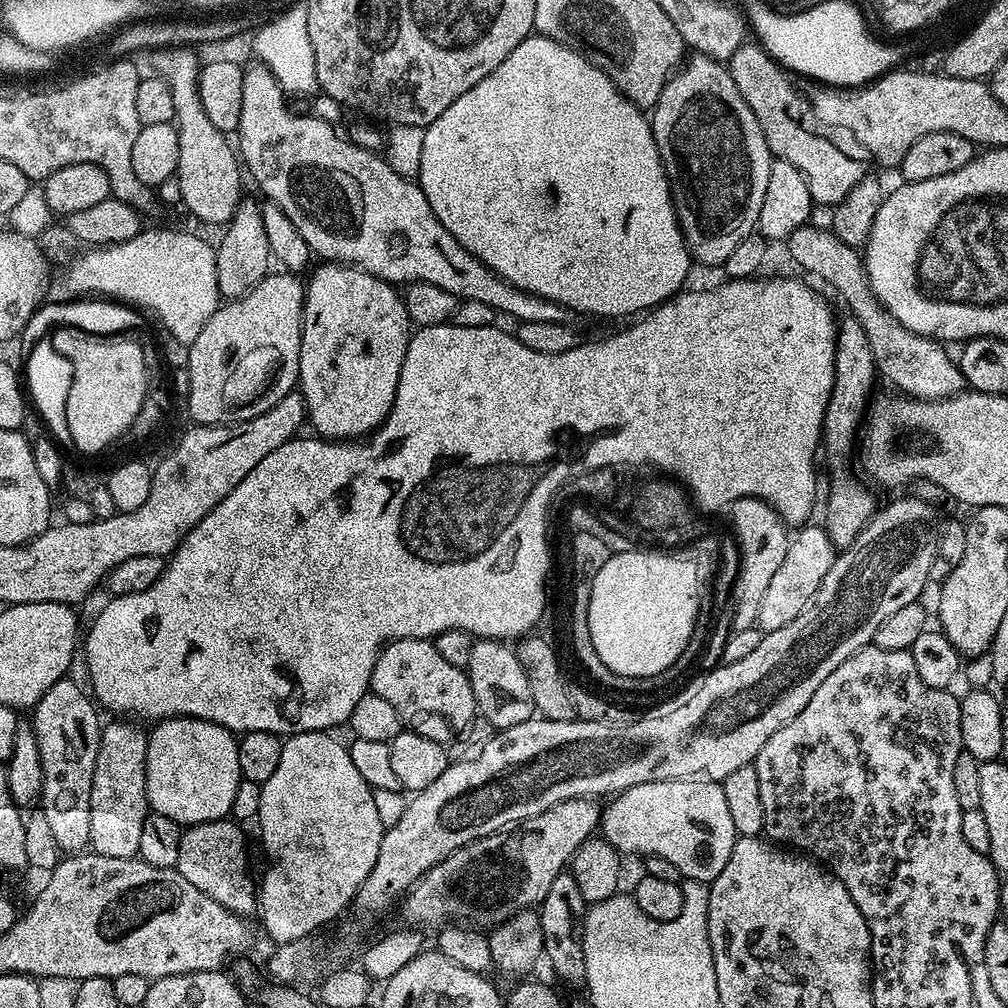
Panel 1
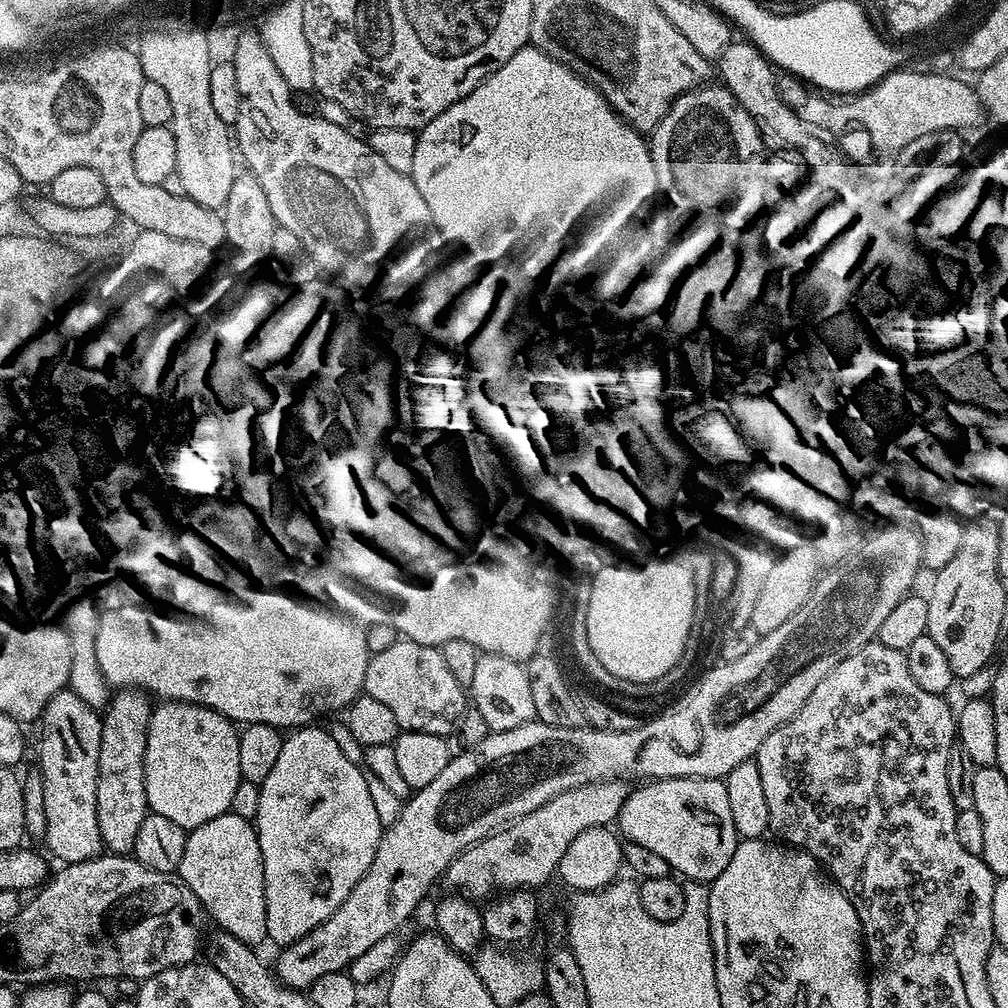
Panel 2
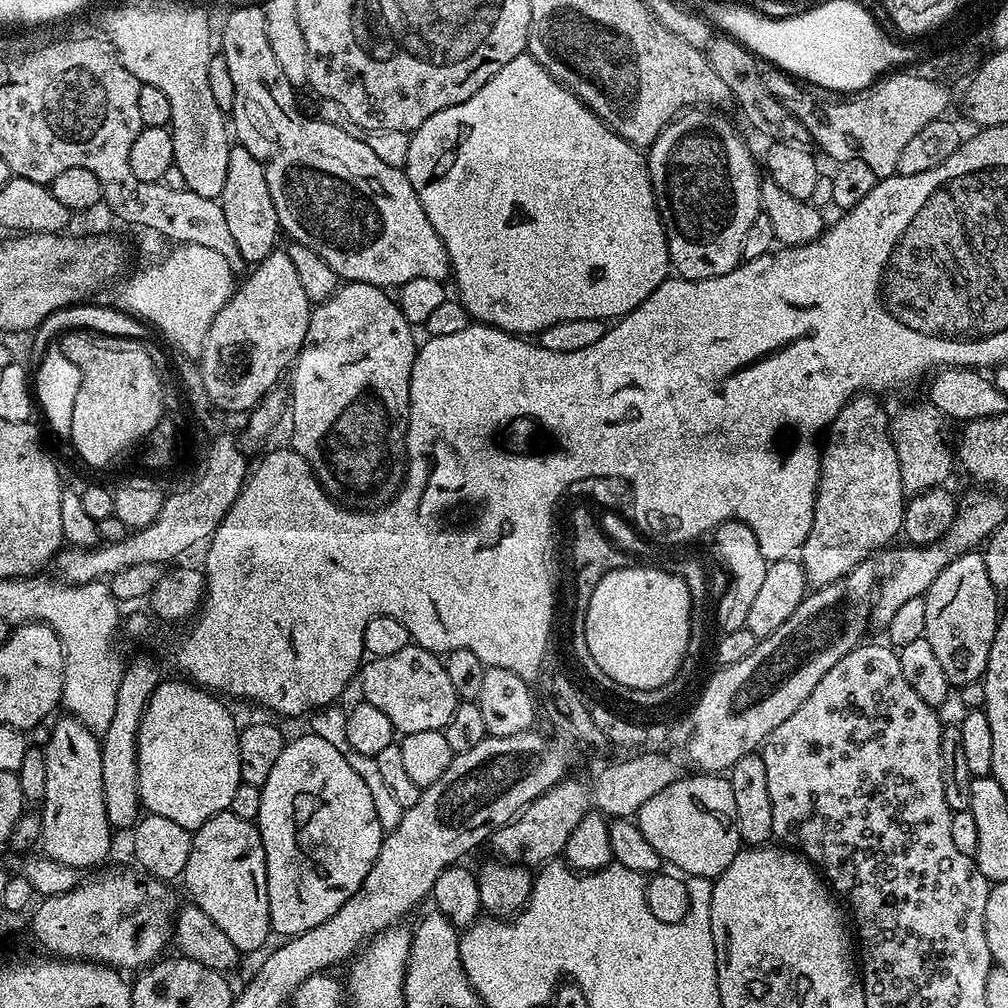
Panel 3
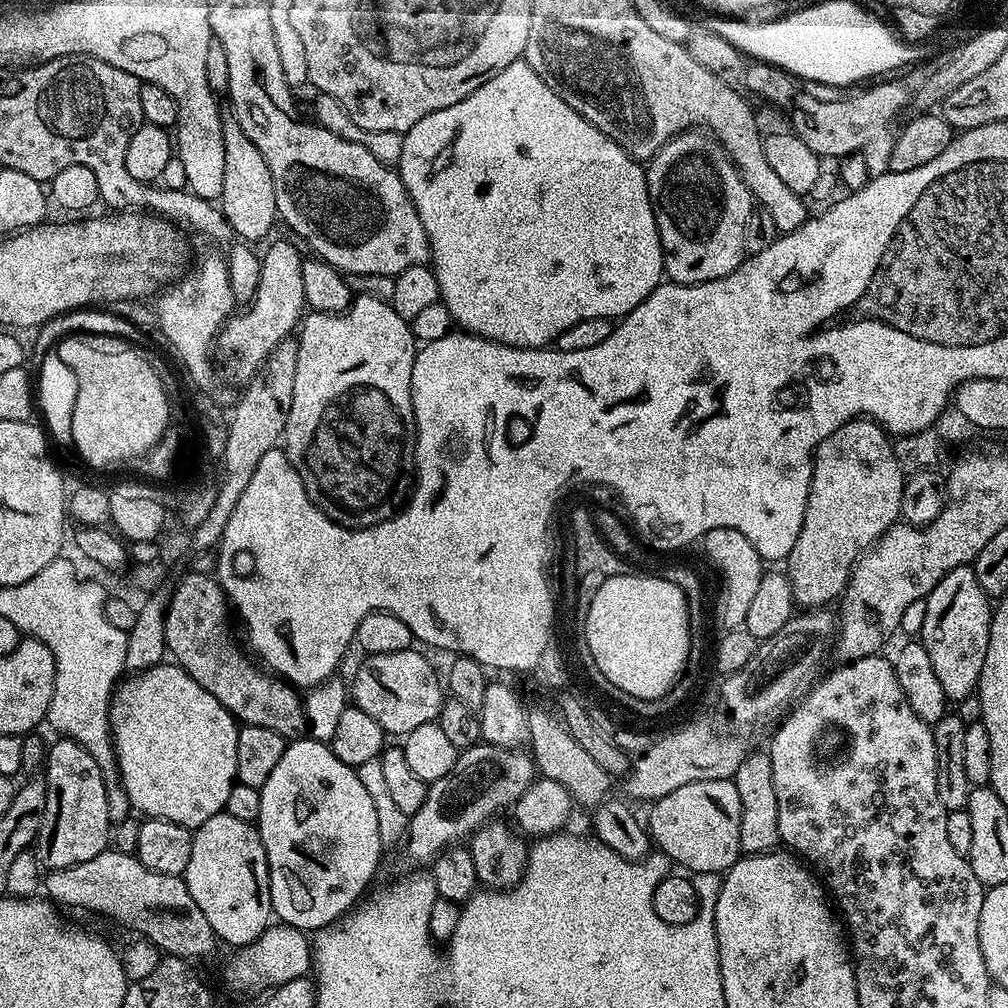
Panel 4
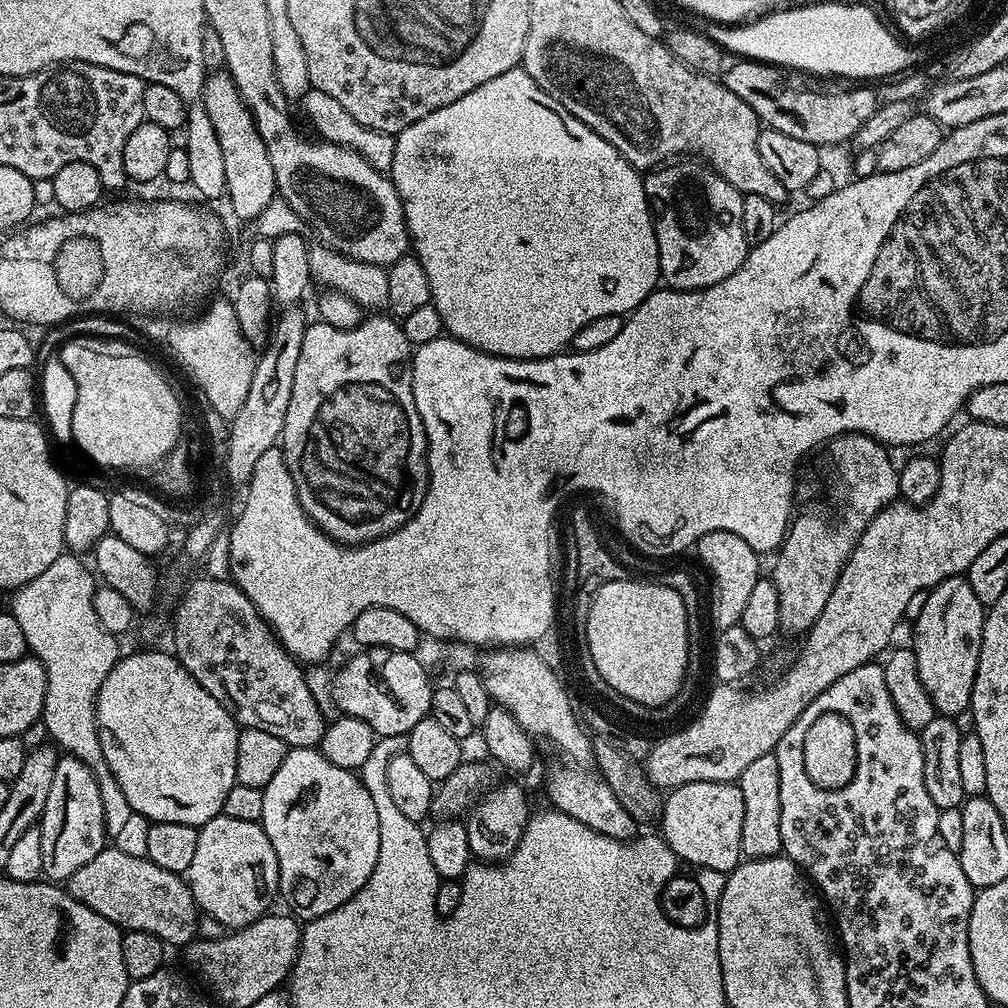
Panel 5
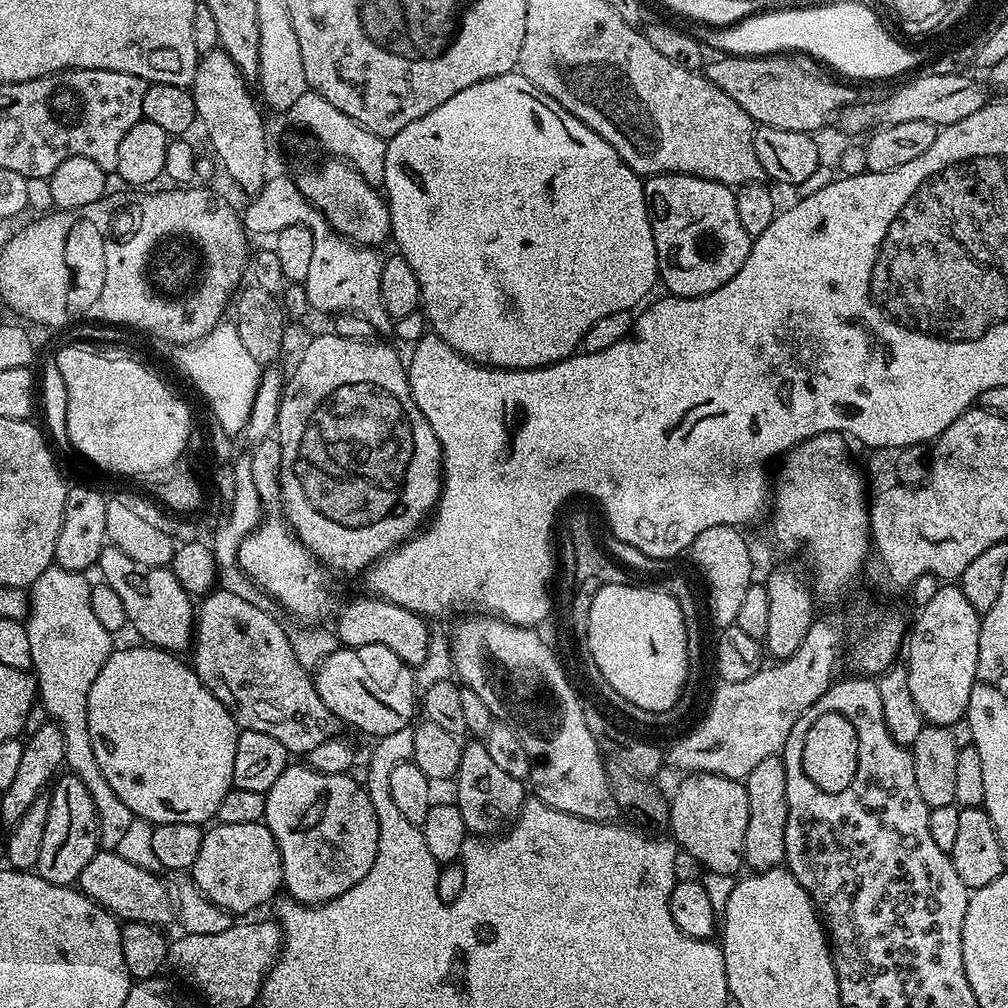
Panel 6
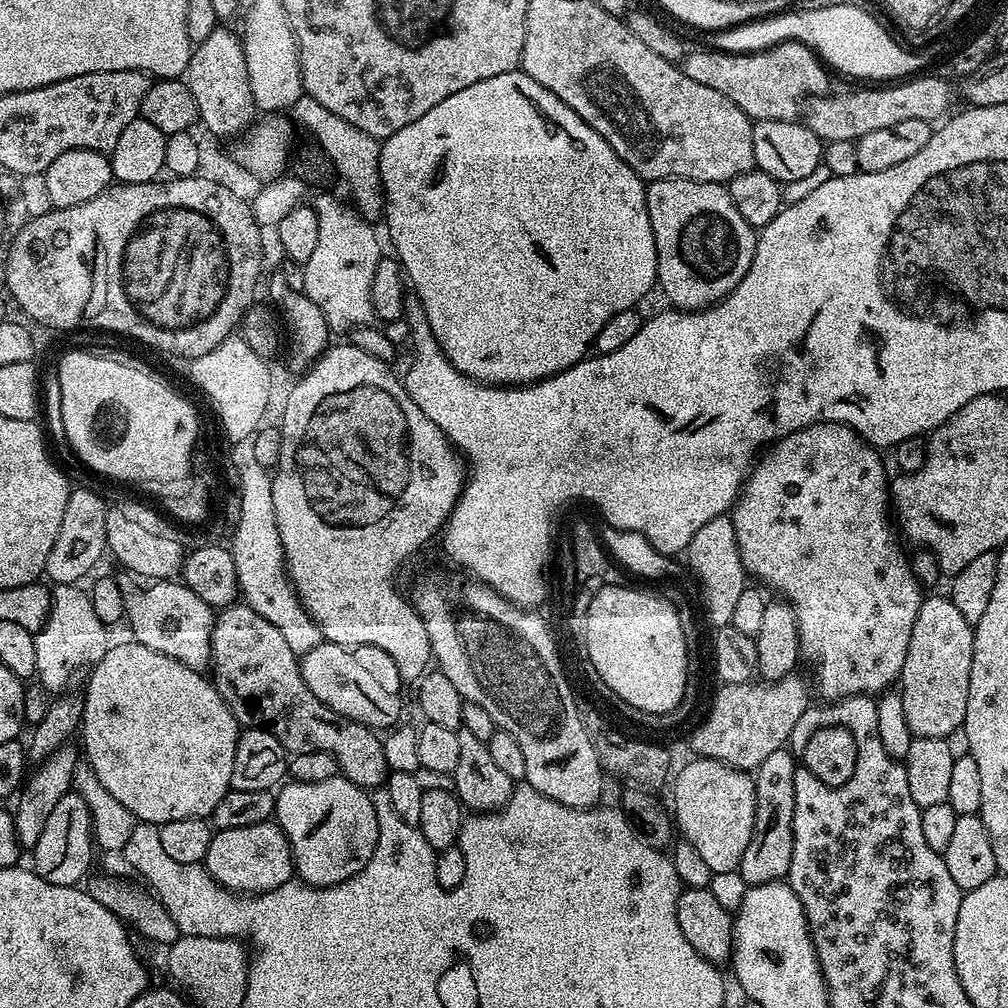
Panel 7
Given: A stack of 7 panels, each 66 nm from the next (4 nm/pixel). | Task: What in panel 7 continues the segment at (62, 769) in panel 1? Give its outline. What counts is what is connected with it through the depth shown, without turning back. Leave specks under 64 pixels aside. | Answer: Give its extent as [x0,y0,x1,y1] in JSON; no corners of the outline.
[31,791,92,886]

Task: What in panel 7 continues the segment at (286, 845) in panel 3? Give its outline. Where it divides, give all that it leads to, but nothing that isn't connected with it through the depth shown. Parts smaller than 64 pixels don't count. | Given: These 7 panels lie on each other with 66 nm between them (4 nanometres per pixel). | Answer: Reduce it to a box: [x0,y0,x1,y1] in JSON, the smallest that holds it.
[274,774,380,888]

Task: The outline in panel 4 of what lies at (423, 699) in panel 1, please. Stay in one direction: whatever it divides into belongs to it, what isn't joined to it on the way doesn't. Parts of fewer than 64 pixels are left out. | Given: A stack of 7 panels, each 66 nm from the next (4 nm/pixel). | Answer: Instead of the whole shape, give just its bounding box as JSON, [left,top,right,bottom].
[350,647,446,738]

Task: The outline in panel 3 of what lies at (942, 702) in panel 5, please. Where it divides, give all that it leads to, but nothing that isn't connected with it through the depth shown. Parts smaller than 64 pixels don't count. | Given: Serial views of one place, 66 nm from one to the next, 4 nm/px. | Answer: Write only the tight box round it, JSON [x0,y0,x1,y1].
[923,550,1002,686]

